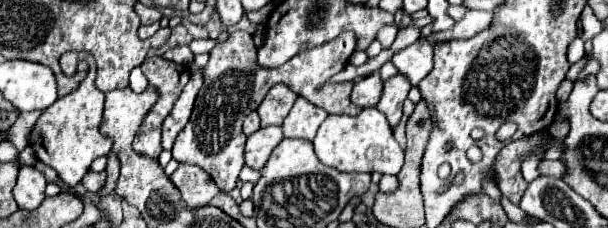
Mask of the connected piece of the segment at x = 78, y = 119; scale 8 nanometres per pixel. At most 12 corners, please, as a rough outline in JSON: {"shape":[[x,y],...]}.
{"shape":[[62,55],[66,75],[88,73],[32,127],[28,145],[68,187],[112,141],[102,137],[104,93],[94,57]]}

